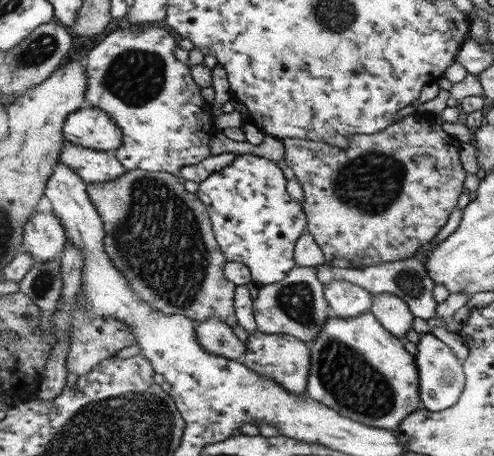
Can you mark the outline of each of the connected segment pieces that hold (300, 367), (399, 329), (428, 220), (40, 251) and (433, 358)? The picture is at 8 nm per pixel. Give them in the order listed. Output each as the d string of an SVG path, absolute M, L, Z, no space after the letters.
M258 330L249 332L248 350L240 358L240 362L294 394L304 395L307 392L311 370L311 349L307 343L291 334L264 334Z
M391 292L375 294L370 312L396 337L404 336L414 324L408 304Z
M413 114L401 118L396 123L388 126L387 129L375 134L356 134L348 138L348 147L341 149L340 147L330 146L326 142L312 142L312 140L303 140L300 138L284 138L280 140L285 147L285 155L283 160L295 174L295 179L302 186L304 202L302 204L304 214L307 215L308 234L312 234L314 242L320 246L325 254L325 262L336 268L357 269L367 267L379 263L394 262L406 260L415 256L420 250L428 246L434 238L439 234L439 230L449 220L450 213L454 210L458 196L464 190L464 178L466 172L460 164L460 142L454 140L452 136L448 136L440 124L432 124L428 120L418 120L418 116Z
M35 212L28 220L23 236L24 250L39 262L61 256L67 246L61 220L53 213Z
M432 332L422 333L417 343L418 353L416 358L419 365L420 379L422 385L420 394L423 397L424 408L432 412L438 412L444 409L450 409L459 401L467 385L467 376L462 372L462 364L454 356L454 352L440 342Z

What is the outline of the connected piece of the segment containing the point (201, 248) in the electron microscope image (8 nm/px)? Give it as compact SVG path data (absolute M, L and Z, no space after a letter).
M134 170L115 181L88 184L106 227L104 250L153 309L181 314L195 323L216 317L235 328L239 324L233 303L237 285L226 277L227 259L215 239L210 212L178 179L168 172Z

